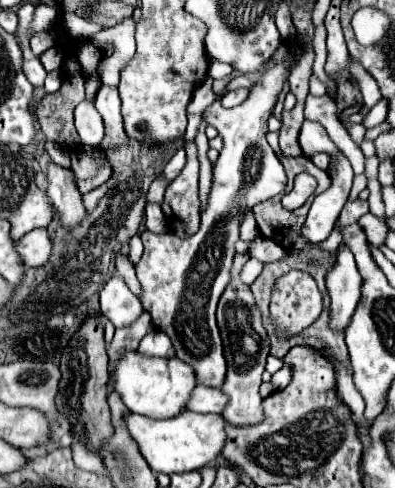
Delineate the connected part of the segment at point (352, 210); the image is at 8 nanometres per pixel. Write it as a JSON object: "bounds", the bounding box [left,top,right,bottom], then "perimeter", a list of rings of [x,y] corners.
{"bounds":[339,200,369,226],"perimeter":[[[355,200],[355,202],[347,202],[339,214],[339,222],[341,226],[347,226],[347,224],[353,224],[357,222],[363,214],[369,212],[369,204],[365,200]]]}

